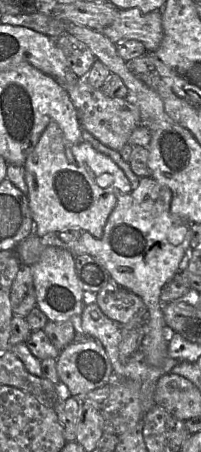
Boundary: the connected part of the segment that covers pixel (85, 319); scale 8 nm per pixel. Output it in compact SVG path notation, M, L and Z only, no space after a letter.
M87 293L84 302L82 313L71 319L77 334L81 333L82 329L83 333L97 340L104 347L111 363L116 363L121 338L120 325L101 311L95 303L94 293Z

